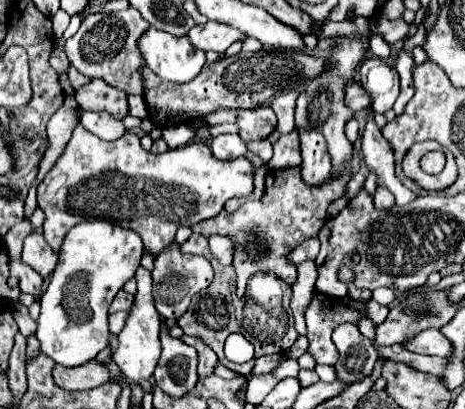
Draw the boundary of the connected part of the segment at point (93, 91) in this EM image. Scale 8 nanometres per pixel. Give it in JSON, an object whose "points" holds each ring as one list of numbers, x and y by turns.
{"points":[[93,79,79,87,75,99,83,111,105,111,119,121,129,115,127,93,107,85,103,79]]}

